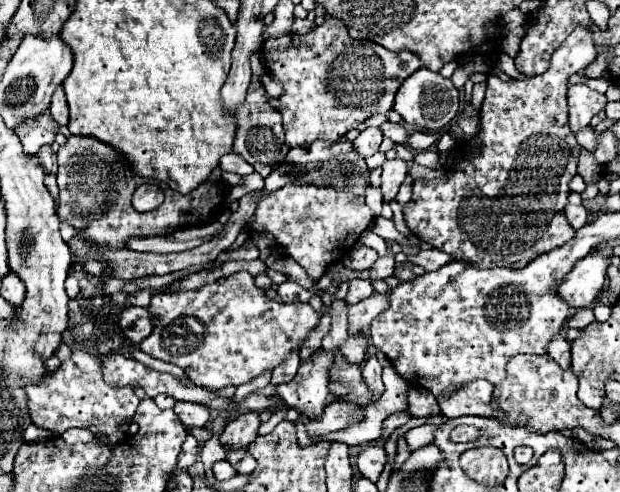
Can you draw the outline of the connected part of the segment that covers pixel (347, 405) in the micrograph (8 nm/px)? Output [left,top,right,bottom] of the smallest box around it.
[300,400,364,436]

